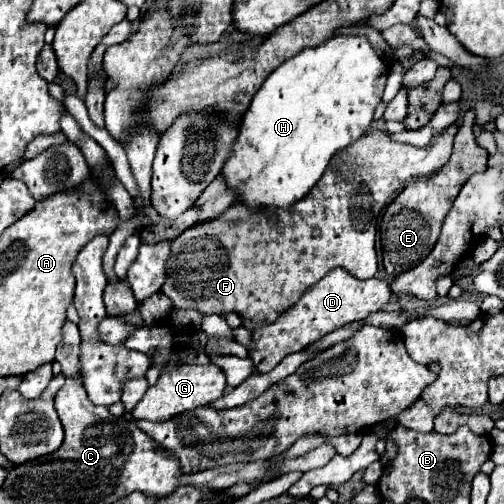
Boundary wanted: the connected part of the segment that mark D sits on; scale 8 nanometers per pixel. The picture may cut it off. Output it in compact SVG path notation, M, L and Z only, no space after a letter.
M342 267L328 271L316 285L308 287L302 293L302 297L298 299L298 303L294 303L290 309L286 309L274 323L254 331L254 343L250 349L250 357L252 357L258 373L266 373L266 371L274 369L276 363L280 363L280 359L284 359L288 353L302 351L308 343L318 341L326 333L342 327L346 323L360 321L366 315L384 309L390 295L392 295L392 291L384 279L372 277L372 279L362 281L362 279L356 279L354 275L350 275Z

